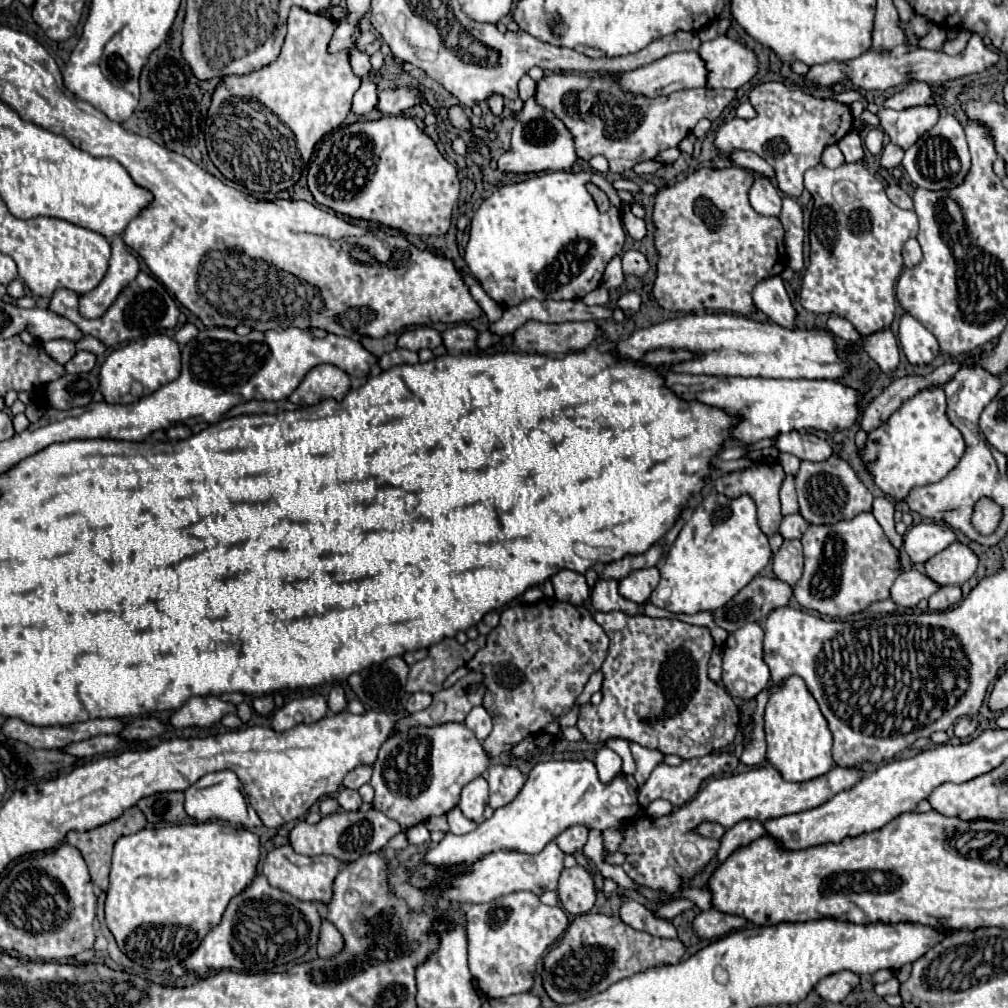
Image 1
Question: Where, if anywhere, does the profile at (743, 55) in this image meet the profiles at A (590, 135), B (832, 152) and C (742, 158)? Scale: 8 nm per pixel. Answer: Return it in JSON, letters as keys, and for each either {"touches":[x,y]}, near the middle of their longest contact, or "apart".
{"A":{"touches":[721,88]},"B":"apart","C":"apart"}

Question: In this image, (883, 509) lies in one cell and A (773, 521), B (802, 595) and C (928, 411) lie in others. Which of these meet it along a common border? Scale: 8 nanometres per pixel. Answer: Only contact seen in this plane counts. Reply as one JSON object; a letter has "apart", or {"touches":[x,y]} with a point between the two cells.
{"A":"apart","B":{"touches":[883,531]},"C":{"touches":[890,498]}}

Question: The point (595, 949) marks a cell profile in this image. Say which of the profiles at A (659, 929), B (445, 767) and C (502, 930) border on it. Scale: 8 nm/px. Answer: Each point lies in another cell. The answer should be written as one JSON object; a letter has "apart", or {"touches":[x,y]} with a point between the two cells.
{"A":{"touches":[644,931]},"B":"apart","C":{"touches":[557,943]}}

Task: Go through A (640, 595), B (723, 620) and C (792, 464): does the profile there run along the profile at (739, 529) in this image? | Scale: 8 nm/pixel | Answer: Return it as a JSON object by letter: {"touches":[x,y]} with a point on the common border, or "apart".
{"A":{"touches":[657,584]},"B":{"touches":[738,592]},"C":"apart"}

